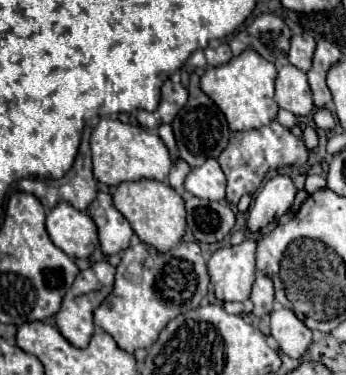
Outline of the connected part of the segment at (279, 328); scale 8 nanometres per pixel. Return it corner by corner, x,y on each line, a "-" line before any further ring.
277,307
271,313
269,327
273,327
273,337
277,339
279,349
291,359
301,359
313,343
313,333
285,307

